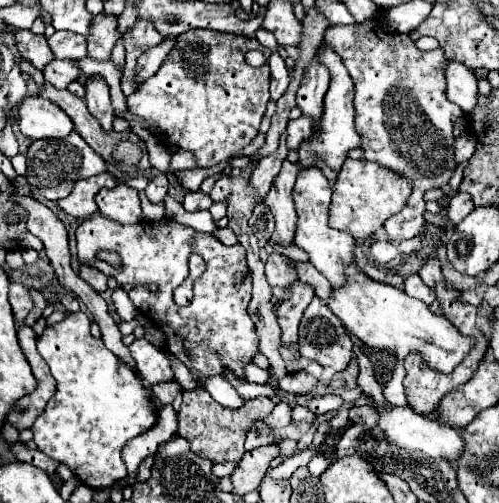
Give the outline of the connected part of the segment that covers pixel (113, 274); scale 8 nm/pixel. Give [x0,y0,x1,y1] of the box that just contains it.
[77,214,259,382]

